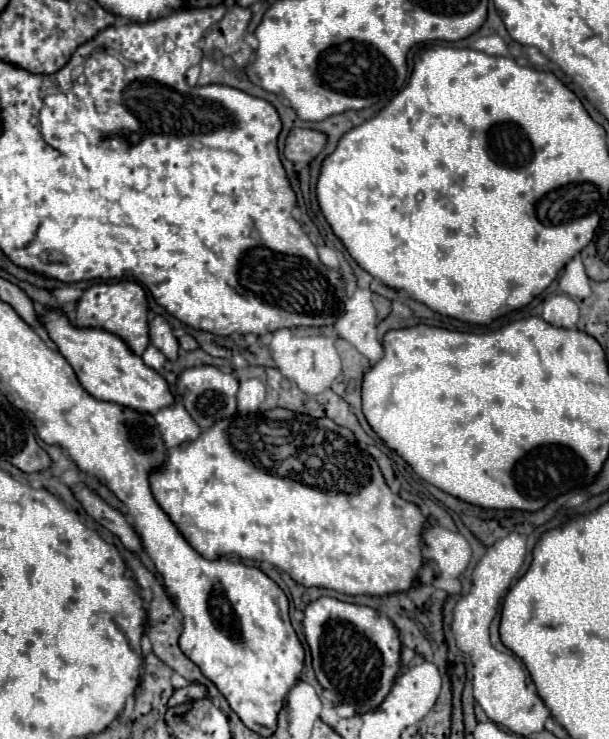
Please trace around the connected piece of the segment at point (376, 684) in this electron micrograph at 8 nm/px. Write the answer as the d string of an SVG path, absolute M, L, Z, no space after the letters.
M320 596L306 606L302 626L310 646L316 680L324 690L334 692L338 698L334 704L350 704L356 714L378 710L402 668L402 644L390 618L368 606L346 604L330 596Z

